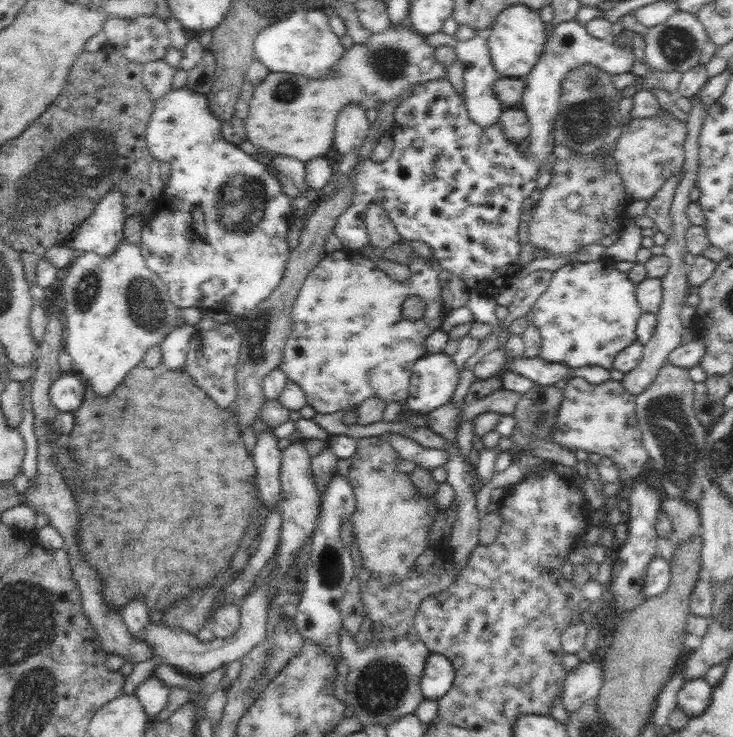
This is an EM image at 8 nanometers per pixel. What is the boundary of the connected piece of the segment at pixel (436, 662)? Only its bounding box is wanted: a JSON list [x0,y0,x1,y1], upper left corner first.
[421,653,454,700]

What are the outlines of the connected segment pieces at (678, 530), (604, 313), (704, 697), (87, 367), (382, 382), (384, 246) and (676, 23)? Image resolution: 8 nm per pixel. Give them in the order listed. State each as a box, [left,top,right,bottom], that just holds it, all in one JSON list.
[[661,497,701,545],[526,257,643,370],[677,679,712,717],[61,238,180,397],[279,248,446,413],[364,203,402,252],[642,11,709,74]]

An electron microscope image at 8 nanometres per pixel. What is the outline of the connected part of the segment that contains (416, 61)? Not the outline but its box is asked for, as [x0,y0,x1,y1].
[244,25,447,163]

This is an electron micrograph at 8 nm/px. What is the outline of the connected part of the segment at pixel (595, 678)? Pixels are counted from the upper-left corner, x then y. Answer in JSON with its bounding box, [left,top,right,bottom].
[561,651,603,712]

